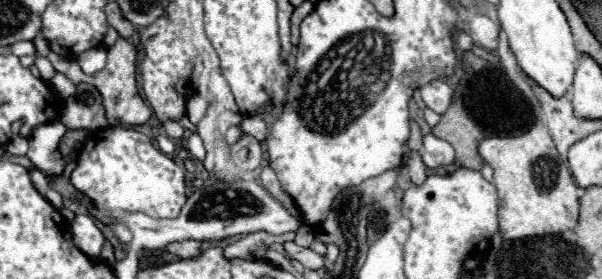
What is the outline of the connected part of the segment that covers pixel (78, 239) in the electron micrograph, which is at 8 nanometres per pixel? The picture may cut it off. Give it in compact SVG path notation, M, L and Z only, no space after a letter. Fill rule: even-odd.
M79 213L75 217L75 221L71 223L71 235L73 235L73 243L89 257L99 257L101 247L105 243L103 233L99 231L99 227L95 225L95 219L89 215Z

